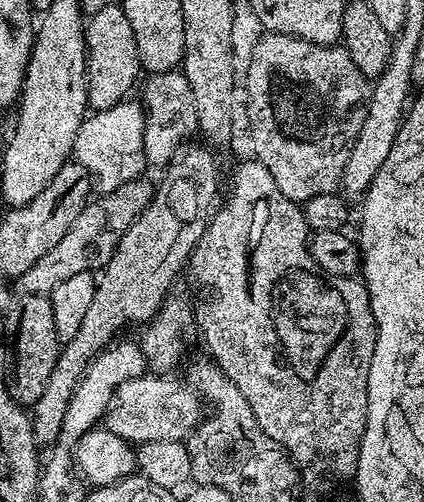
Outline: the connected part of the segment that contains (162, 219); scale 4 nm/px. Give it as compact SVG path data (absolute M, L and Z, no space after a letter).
M211 148L187 149L163 170L164 178L152 202L150 197L144 210L122 235L112 258L99 274L94 303L90 303L90 311L86 311L78 335L63 342L58 363L50 374L50 383L46 383L42 399L31 406L32 430L41 446L51 446L58 439L62 419L66 419L66 407L70 407L78 383L96 356L117 340L116 332L123 325L143 326L160 312L173 292L176 276L186 269L192 252L212 221L218 208L216 196L220 193L220 169L216 166L216 157Z

